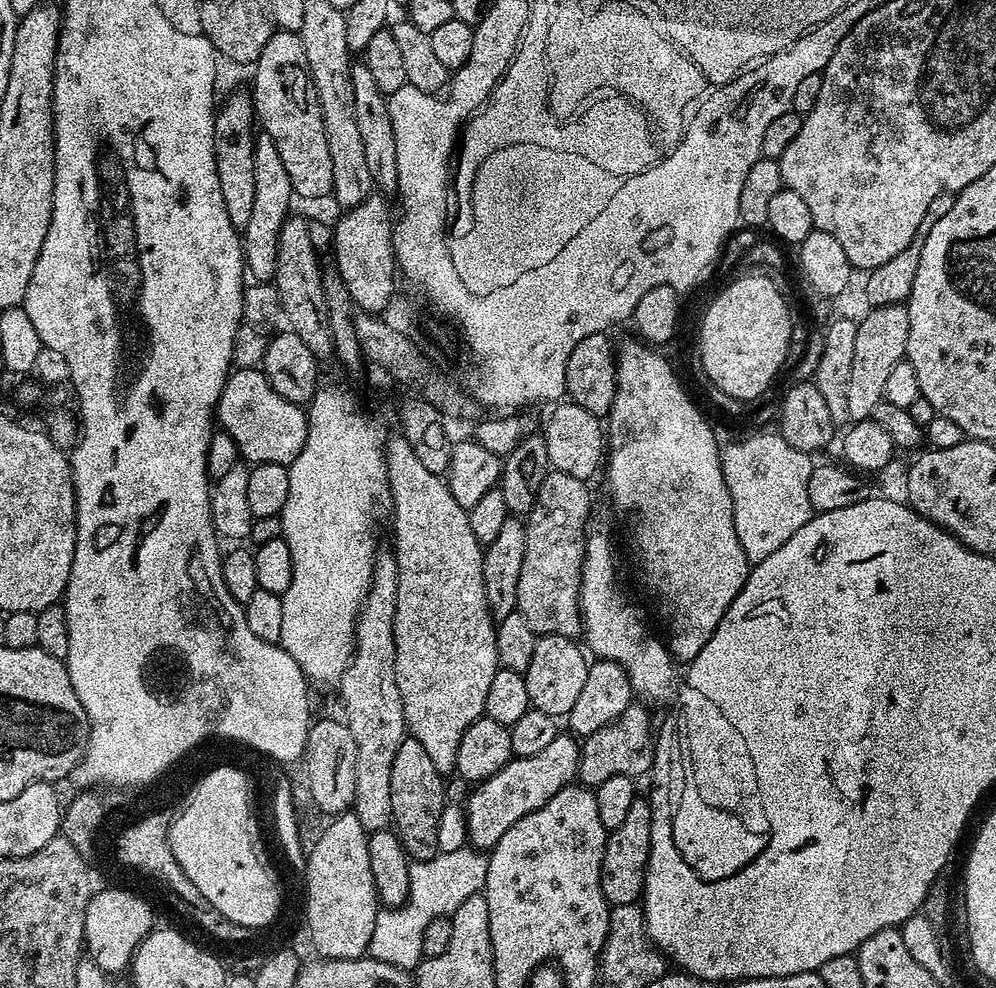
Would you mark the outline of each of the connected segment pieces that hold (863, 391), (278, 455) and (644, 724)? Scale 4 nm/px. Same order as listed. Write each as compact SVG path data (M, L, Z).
M904 304L869 307L864 317L859 317L854 338L854 367L850 369L850 383L847 392L849 421L867 420L874 406L884 399L886 381L890 370L905 359L910 338L910 318Z
M236 368L229 371L222 394L214 409L219 427L234 438L241 457L249 465L289 465L302 454L308 434L308 414L301 405L290 402L270 386L260 368Z
M633 702L614 718L602 730L583 737L580 749L580 765L576 771L579 783L595 789L606 778L614 776L631 776L633 778L647 777L652 771L652 763L658 755L656 740L652 737L652 716L640 702Z

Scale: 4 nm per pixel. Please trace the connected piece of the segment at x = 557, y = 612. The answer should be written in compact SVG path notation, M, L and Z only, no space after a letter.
M555 470L549 471L542 482L542 486L538 490L532 511L526 517L526 554L522 558L522 574L518 574L516 611L520 612L522 618L526 618L526 622L530 622L532 629L541 636L570 636L576 638L582 632L582 617L580 614L580 567L584 565L584 541L586 539L584 527L588 524L588 507L592 504L592 498L588 494L588 487L589 485L585 481L574 478L570 474L562 474Z

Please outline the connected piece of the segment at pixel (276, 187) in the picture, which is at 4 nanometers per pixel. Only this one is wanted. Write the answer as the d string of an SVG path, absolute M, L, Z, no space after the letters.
M257 135L253 158L254 211L250 214L250 222L242 229L244 266L247 275L253 281L268 282L275 274L279 231L290 216L288 203L294 200L294 193L290 186L290 178L286 175L286 166L282 166L282 158L278 155L278 146L274 146L269 136Z

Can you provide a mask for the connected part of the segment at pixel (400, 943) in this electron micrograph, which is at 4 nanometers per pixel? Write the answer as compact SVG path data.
M465 846L453 852L440 852L432 860L409 863L410 884L408 899L399 906L388 906L380 910L374 922L373 937L368 952L371 959L390 962L405 970L415 969L424 956L422 934L435 916L451 917L452 913L466 902L466 898L477 895L486 882L488 856L483 851Z

